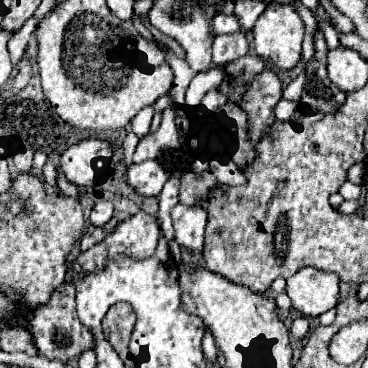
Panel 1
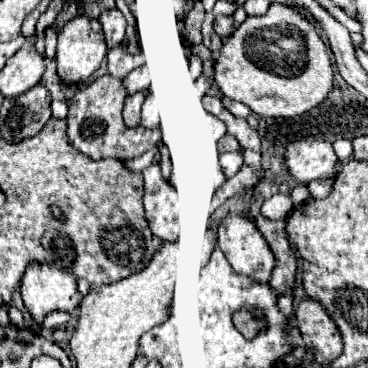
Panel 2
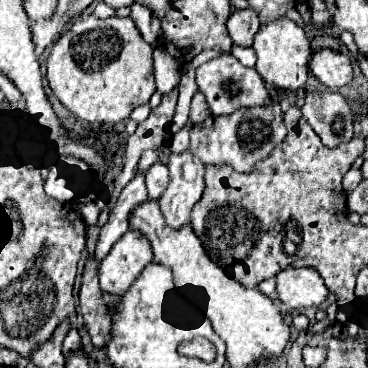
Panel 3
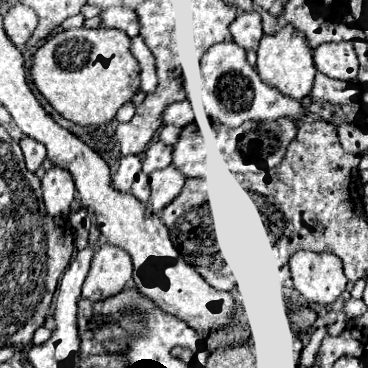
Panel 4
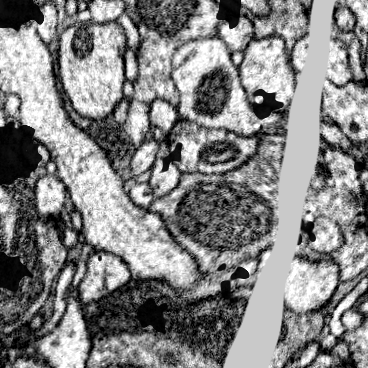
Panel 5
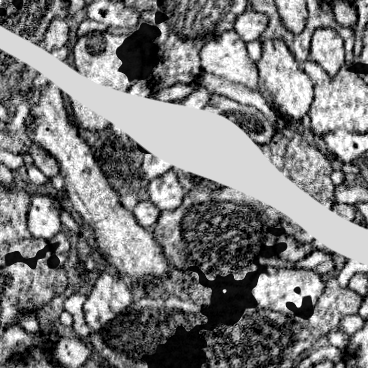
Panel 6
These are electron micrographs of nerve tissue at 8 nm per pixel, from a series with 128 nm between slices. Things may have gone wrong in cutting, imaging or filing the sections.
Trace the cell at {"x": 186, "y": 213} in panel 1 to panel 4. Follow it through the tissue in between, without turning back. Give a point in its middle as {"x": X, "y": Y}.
{"x": 166, "y": 186}

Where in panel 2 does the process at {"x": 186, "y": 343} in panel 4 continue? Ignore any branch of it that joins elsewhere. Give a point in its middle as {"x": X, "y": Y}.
{"x": 211, "y": 353}

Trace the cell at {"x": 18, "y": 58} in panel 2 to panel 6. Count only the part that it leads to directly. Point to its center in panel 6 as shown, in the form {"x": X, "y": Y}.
{"x": 327, "y": 46}

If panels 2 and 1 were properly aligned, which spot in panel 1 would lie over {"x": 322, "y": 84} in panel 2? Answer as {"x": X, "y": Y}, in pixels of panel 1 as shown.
{"x": 58, "y": 89}

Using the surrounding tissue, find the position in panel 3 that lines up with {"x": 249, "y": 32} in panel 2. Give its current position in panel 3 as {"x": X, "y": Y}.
{"x": 123, "y": 30}

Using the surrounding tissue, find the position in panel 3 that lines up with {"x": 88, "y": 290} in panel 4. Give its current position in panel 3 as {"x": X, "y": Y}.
{"x": 105, "y": 284}

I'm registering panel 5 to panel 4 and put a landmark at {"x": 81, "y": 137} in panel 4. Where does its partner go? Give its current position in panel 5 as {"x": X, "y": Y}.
{"x": 87, "y": 136}

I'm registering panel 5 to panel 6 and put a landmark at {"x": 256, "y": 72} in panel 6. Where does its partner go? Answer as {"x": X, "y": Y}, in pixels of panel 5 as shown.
{"x": 227, "y": 91}

